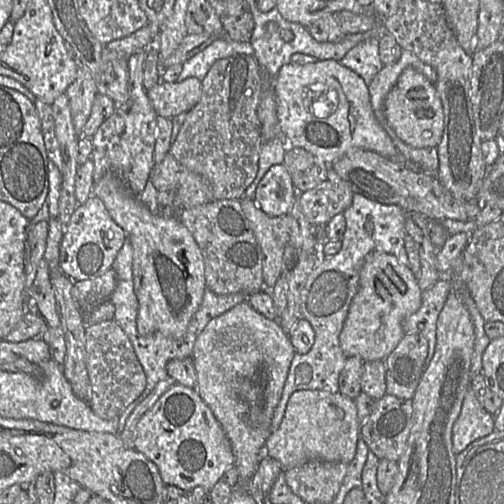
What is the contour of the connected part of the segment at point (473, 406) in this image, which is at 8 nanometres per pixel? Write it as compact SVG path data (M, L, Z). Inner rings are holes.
M469 389L462 402L461 412L452 428L453 451L457 455L470 443L495 431L494 415L479 403Z

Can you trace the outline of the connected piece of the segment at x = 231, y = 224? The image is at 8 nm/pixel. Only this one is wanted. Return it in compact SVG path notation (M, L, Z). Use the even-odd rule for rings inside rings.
M240 199L212 200L181 210L179 219L198 244L204 260L205 286L218 295L243 293L247 297L264 288L263 254Z

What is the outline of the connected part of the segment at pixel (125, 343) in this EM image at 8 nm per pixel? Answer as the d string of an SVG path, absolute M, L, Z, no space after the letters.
M112 319L85 330L85 359L91 384L89 405L102 419L120 417L146 386L146 375L133 345L121 327Z

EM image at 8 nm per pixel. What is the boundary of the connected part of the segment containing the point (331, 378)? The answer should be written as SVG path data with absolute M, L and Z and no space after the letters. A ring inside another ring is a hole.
M354 193L352 204L343 211L346 229L340 251L319 261L300 291L300 314L311 324L315 340L307 353L296 352L293 356L280 401L273 412L271 431L279 427L293 392L306 389L339 392L339 375L348 358L341 348L339 336L358 291L361 268L366 256L375 250L392 254L400 263L407 265L405 221L408 212L399 206L381 204Z

